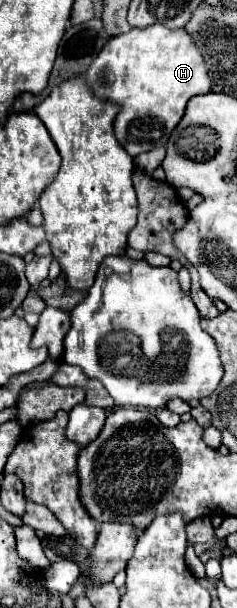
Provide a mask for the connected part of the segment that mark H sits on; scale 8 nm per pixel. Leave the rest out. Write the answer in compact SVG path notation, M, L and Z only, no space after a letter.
M160 23L142 29L134 27L124 35L108 39L88 67L86 79L90 79L90 87L100 99L122 105L114 121L114 133L132 157L166 145L184 115L186 103L194 95L204 95L212 89L206 61L194 39L190 39L190 33L168 29Z

